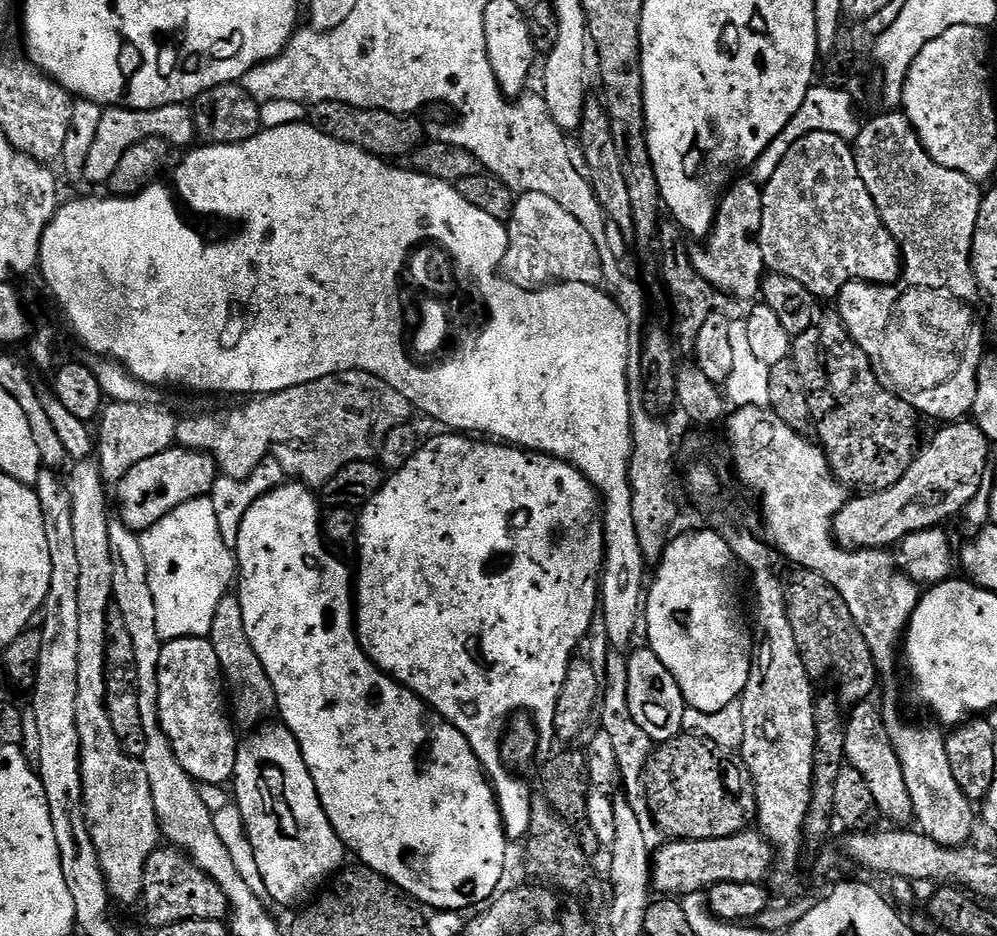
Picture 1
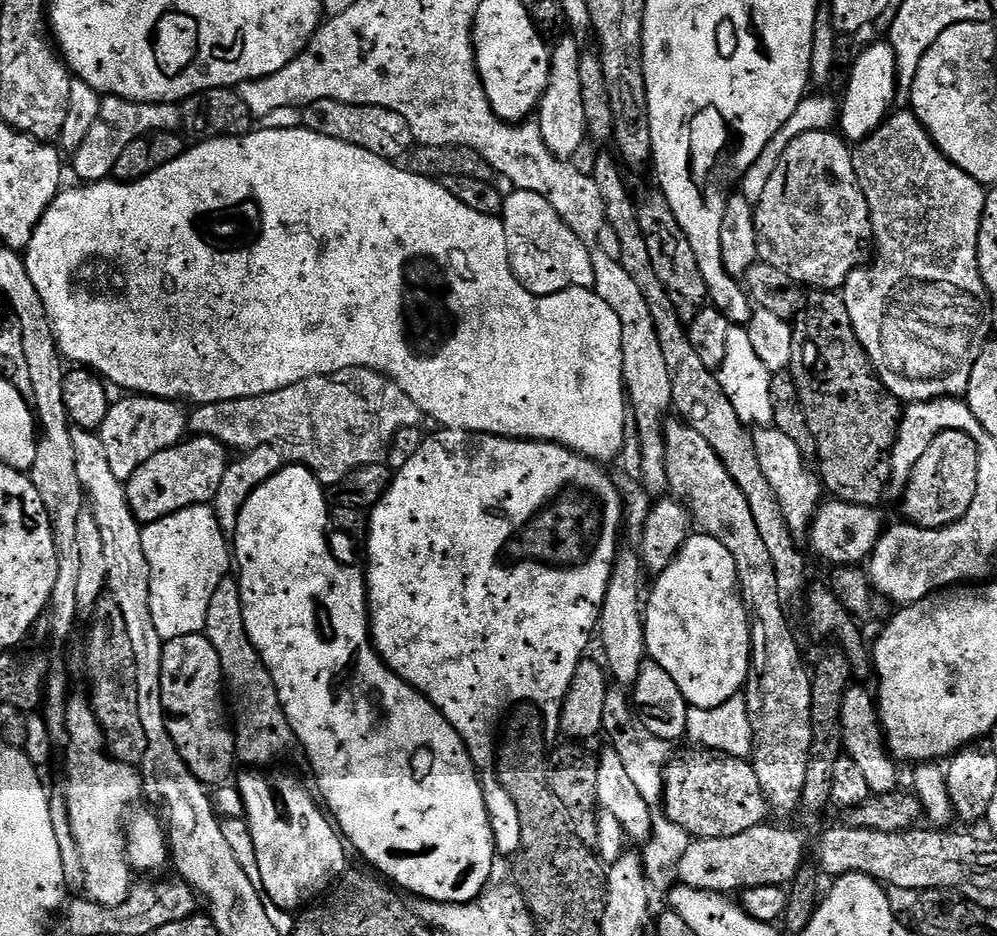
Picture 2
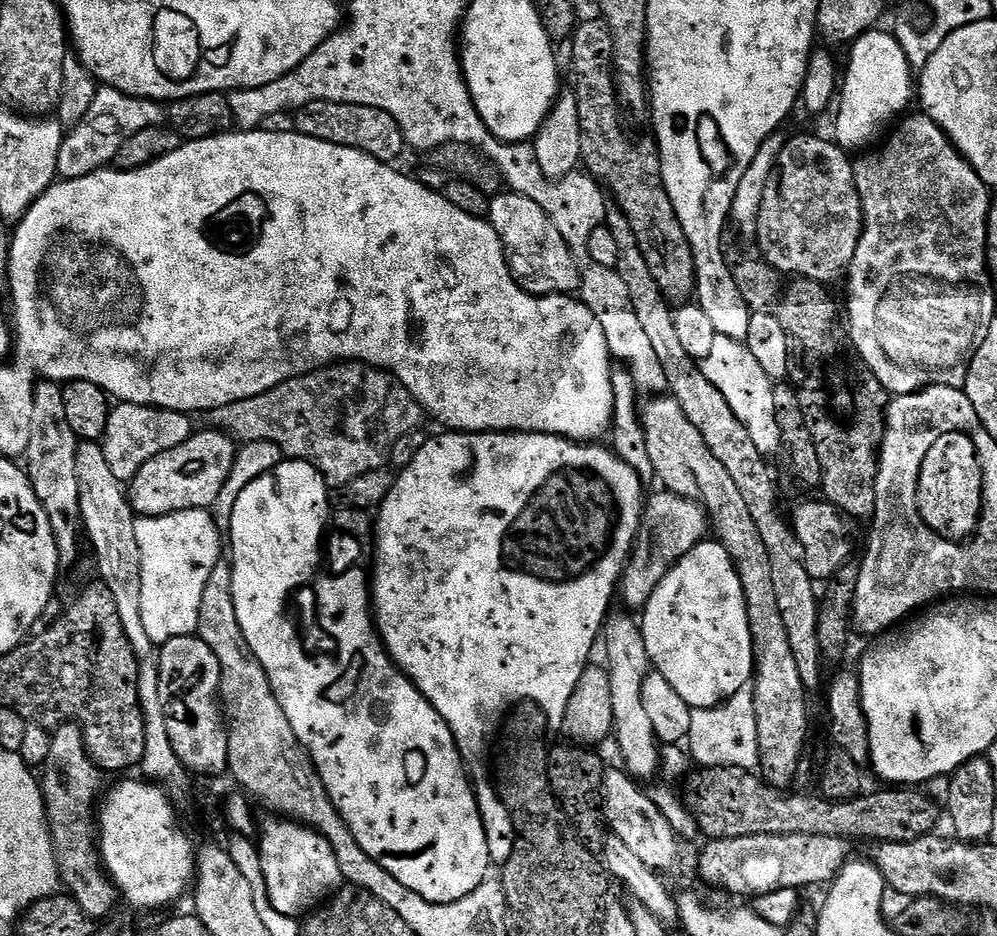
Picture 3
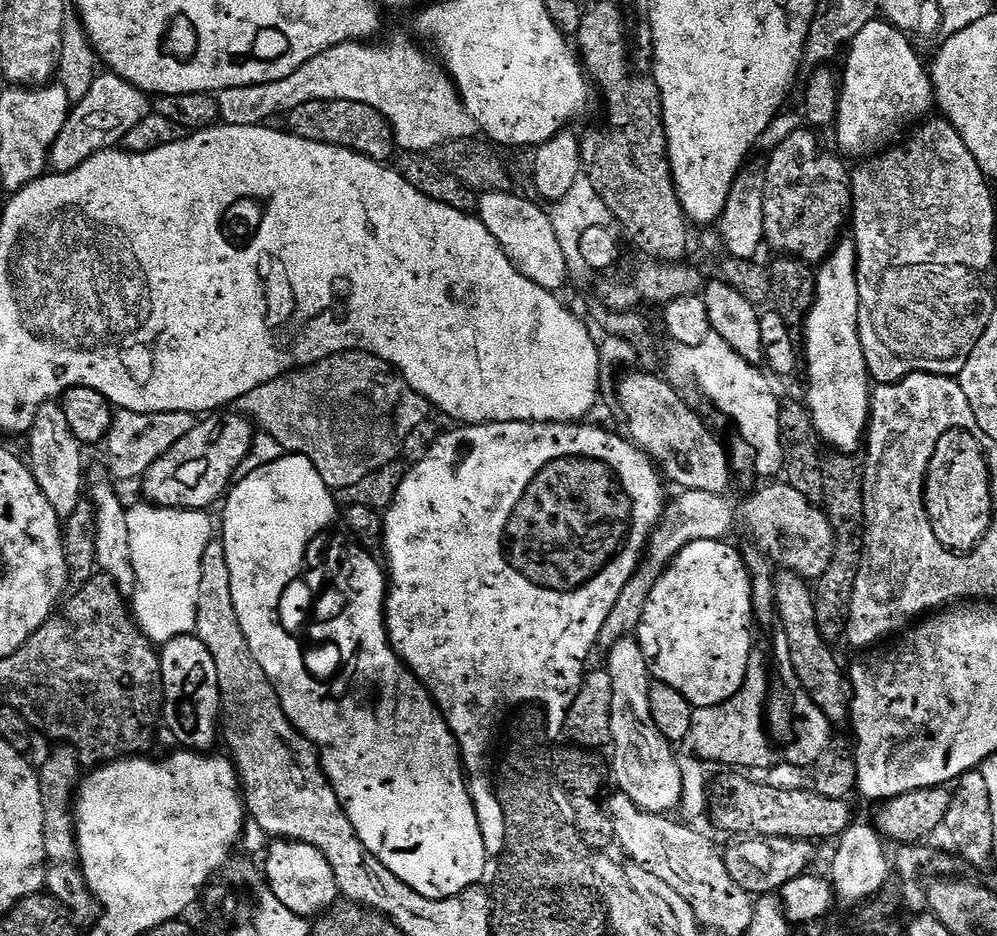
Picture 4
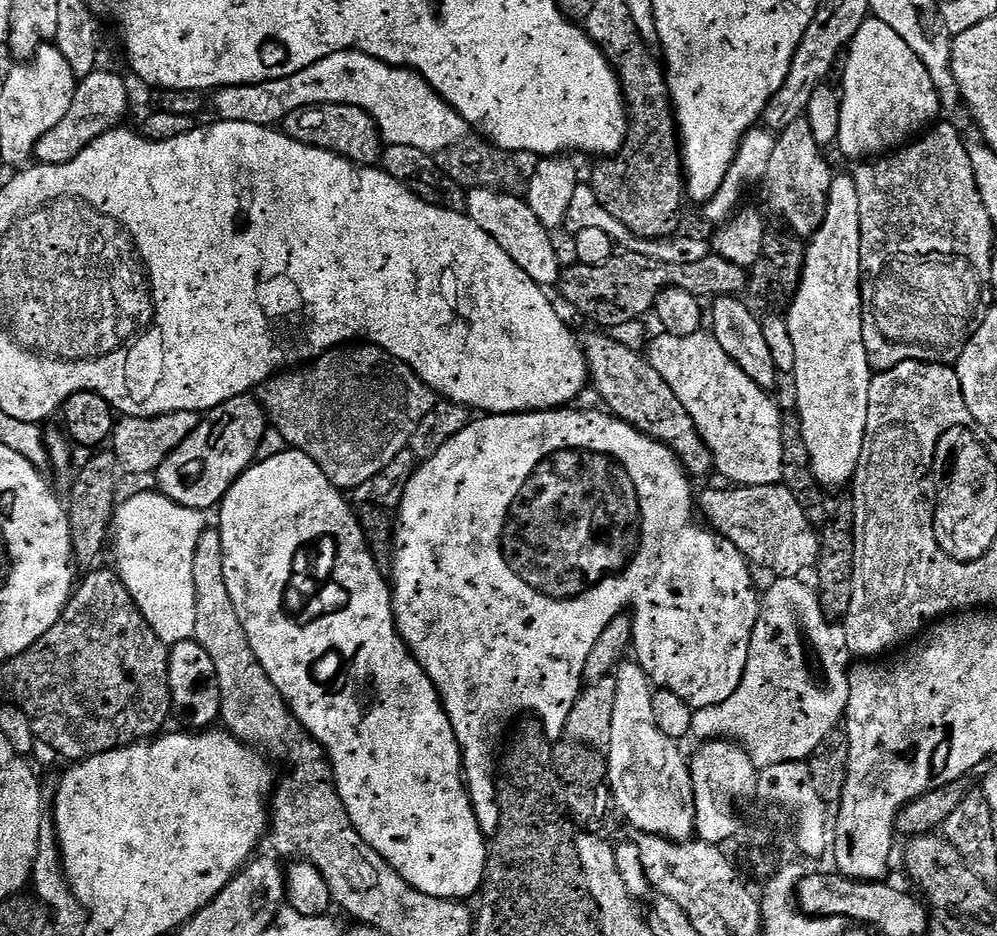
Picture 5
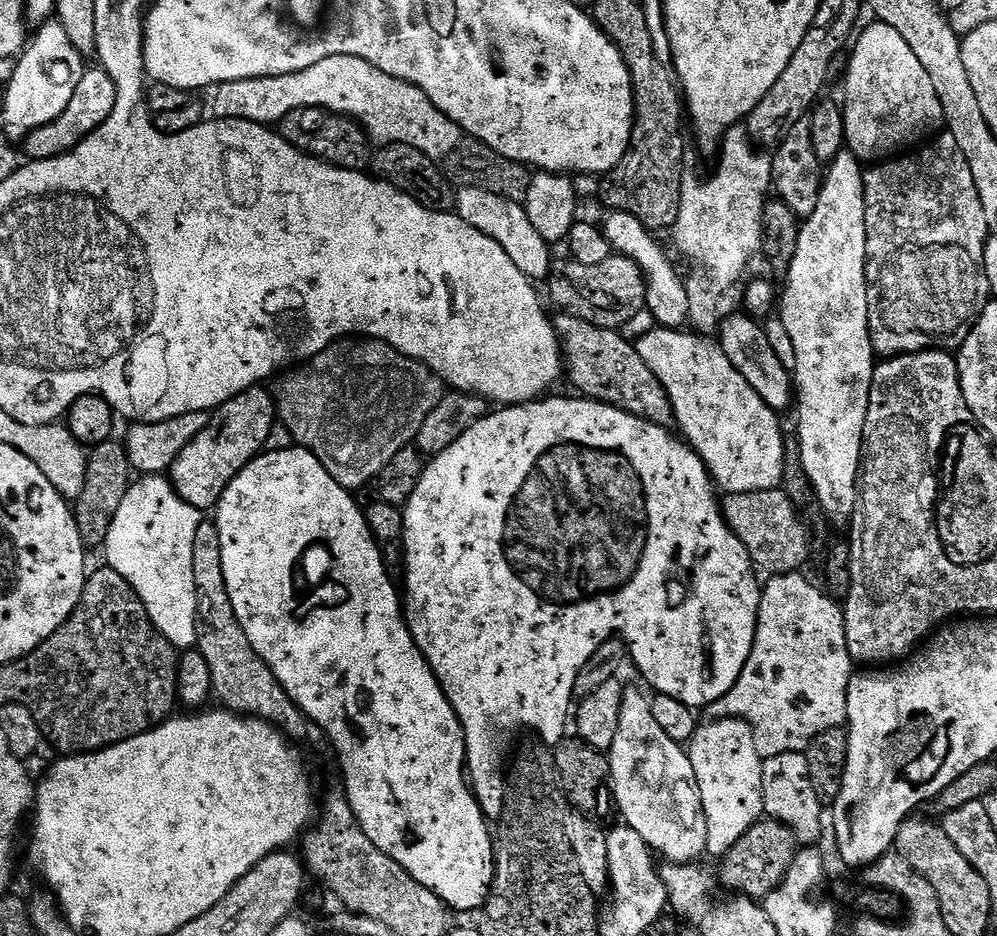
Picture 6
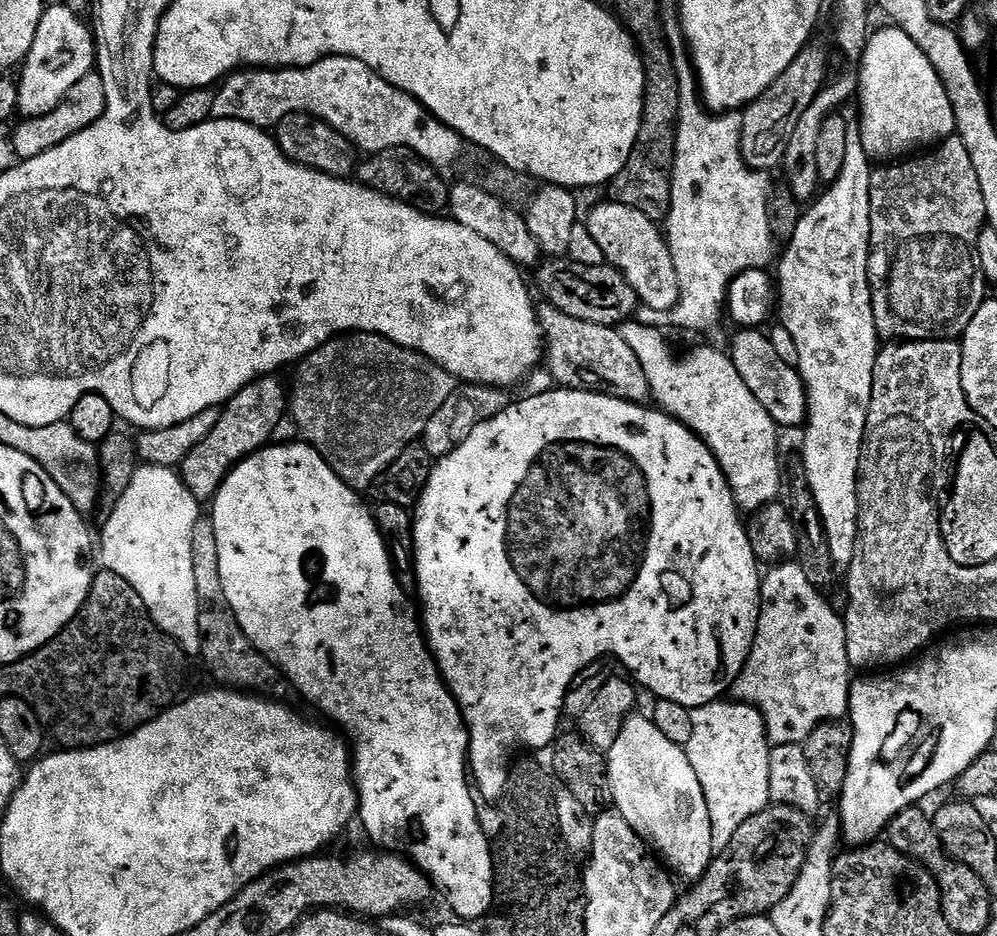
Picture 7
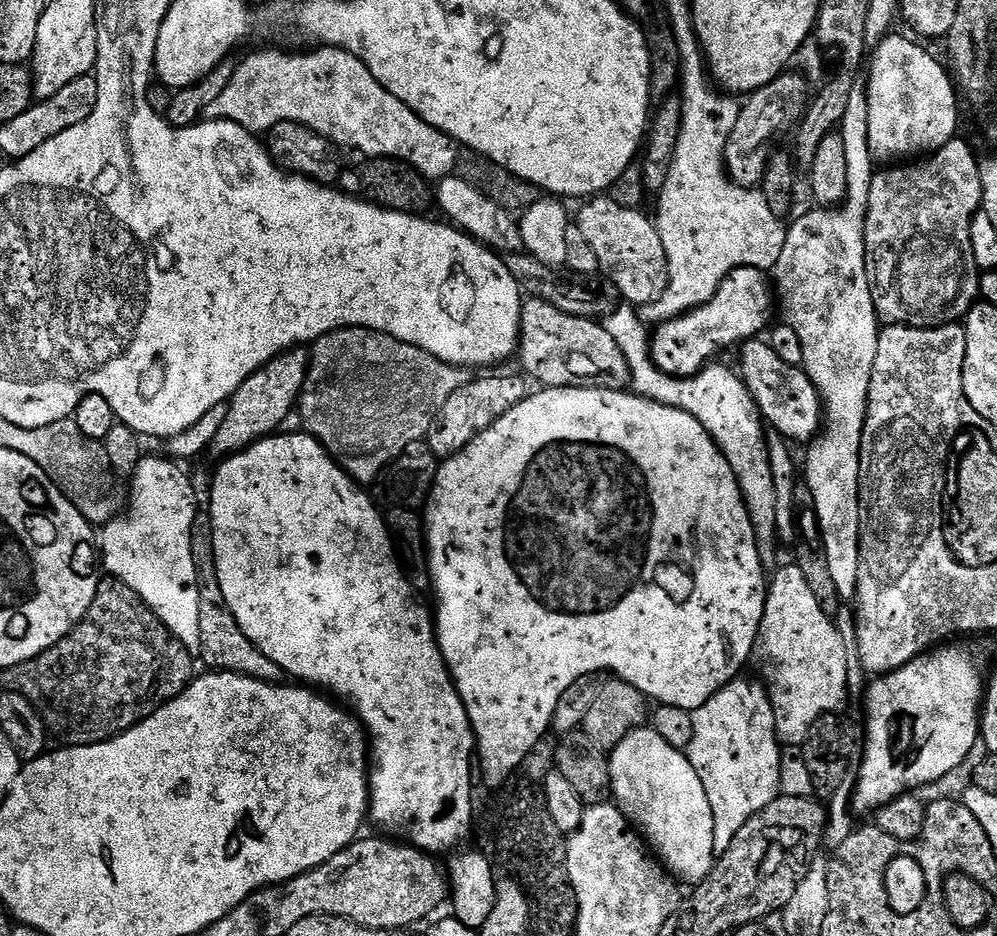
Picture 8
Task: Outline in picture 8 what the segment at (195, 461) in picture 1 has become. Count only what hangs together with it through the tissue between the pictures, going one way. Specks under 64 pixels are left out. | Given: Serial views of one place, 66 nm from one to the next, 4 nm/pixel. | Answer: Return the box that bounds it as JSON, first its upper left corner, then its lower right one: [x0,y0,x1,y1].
[211,347,309,458]

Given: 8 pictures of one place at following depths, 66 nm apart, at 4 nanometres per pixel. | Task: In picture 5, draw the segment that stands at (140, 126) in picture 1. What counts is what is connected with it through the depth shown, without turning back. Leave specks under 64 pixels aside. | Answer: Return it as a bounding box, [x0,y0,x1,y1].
[35,70,128,164]

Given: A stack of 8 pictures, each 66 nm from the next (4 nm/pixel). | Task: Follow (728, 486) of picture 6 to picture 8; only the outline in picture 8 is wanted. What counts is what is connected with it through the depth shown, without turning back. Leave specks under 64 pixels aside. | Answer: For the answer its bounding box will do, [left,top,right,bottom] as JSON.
[603,307,778,566]

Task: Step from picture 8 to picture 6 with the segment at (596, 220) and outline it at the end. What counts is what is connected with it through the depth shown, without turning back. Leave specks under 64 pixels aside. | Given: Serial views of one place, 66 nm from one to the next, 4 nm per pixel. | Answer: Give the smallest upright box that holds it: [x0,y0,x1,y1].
[602,211,690,329]

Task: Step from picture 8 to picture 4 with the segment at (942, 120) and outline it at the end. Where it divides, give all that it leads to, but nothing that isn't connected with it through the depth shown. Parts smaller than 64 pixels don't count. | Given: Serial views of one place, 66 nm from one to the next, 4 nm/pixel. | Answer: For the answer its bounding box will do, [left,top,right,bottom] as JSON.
[834,18,934,158]

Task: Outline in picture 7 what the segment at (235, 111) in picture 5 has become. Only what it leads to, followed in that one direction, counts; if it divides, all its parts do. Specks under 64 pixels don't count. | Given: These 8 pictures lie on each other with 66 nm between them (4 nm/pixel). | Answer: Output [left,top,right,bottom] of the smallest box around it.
[212,56,466,170]

